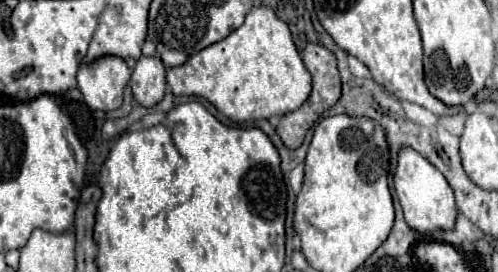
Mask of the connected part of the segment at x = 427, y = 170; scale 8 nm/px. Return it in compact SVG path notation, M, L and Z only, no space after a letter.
M401 149L399 159L397 159L397 171L395 171L395 193L399 197L399 203L405 213L407 225L421 233L421 235L431 235L435 231L451 231L455 227L457 219L457 203L451 185L447 179L415 149Z

